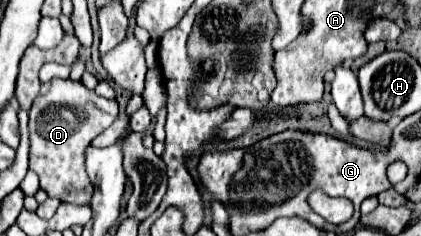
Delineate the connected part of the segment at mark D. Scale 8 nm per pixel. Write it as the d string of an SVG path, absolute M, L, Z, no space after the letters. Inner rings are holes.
M58 79L50 81L44 95L36 97L30 109L30 169L38 173L40 187L48 197L66 203L88 205L92 199L92 183L86 173L84 153L96 135L110 127L118 117L118 103L96 95L94 89L84 87L80 81Z

